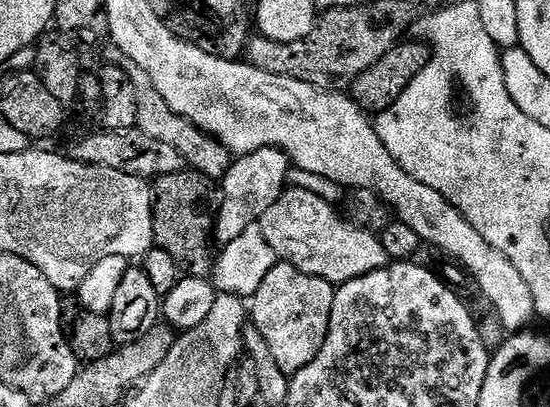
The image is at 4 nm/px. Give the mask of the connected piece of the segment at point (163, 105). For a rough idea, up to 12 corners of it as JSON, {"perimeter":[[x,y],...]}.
{"perimeter":[[113,46],[105,63],[134,80],[137,128],[222,181],[231,152],[176,114],[152,78]]}

